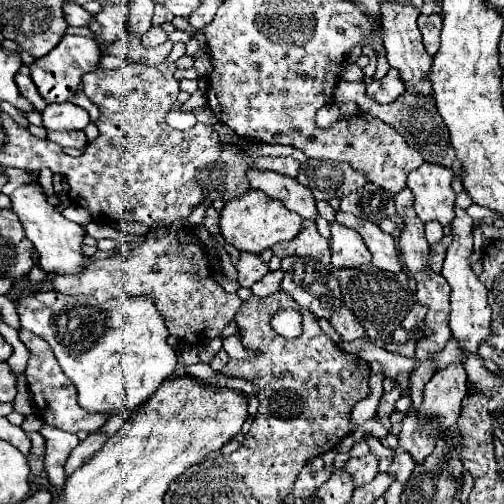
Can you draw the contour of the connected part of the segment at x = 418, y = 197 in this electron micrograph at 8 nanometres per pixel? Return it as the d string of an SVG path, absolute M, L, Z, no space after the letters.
M424 162L408 174L408 188L414 192L414 210L422 222L438 220L448 226L454 220L456 194L450 186L452 170Z

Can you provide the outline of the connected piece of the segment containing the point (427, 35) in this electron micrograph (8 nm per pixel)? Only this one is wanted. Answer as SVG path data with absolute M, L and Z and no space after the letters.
M438 14L420 16L420 18L418 18L418 26L420 26L420 32L422 32L422 36L424 36L426 52L428 52L430 56L434 56L434 54L438 52L438 46L440 46L442 16L438 16Z

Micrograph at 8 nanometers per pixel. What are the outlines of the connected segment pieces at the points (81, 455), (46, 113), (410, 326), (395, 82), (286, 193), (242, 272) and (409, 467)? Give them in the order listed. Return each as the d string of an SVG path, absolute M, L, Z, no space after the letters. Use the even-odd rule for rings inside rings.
M90 434L86 440L82 440L76 448L74 448L74 452L68 456L68 460L66 460L66 476L70 476L76 468L80 468L82 464L86 464L102 446L104 446L104 442L106 442L106 436L102 436L102 434Z
M64 102L64 104L48 104L42 110L42 126L46 130L58 130L58 132L68 132L68 130L84 130L90 122L90 116L86 110Z
M416 302L416 304L412 306L412 310L406 314L406 318L404 318L402 326L404 326L406 330L414 330L416 326L420 326L420 324L422 324L424 316L426 316L426 310L424 310L424 306L420 306L420 304Z
M388 70L388 74L382 80L374 80L366 86L366 94L380 102L380 104L390 104L394 100L398 100L404 94L404 84L398 78L400 74L396 70Z
M248 170L248 180L252 188L266 192L270 198L280 200L288 210L300 214L306 220L316 222L318 210L316 210L316 200L310 192L310 188L298 184L294 178L274 174L274 172L258 172L258 170Z
M250 252L240 254L240 262L236 270L238 270L238 284L244 288L250 288L254 282L262 280L264 274L270 272L268 264L258 254L250 254Z
M402 452L402 454L396 454L394 460L392 460L392 466L388 468L388 474L392 474L400 484L406 484L408 478L410 478L410 472L414 470L414 460L410 454Z

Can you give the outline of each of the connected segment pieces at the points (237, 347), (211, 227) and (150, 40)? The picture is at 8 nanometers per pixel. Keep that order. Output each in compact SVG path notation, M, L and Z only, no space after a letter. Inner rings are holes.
M234 334L234 336L228 336L222 340L222 348L228 352L230 358L236 358L236 360L242 360L242 358L250 358L250 356L256 356L258 352L256 350L248 350L242 346L240 342L240 334Z
M208 208L208 210L206 210L206 216L204 216L204 228L206 228L210 234L218 234L218 232L220 232L218 220L220 220L220 212L218 212L216 208Z
M152 26L144 36L142 36L142 44L144 46L158 46L158 44L162 44L162 42L166 42L168 40L168 34L162 30L162 28L158 28L158 26Z

